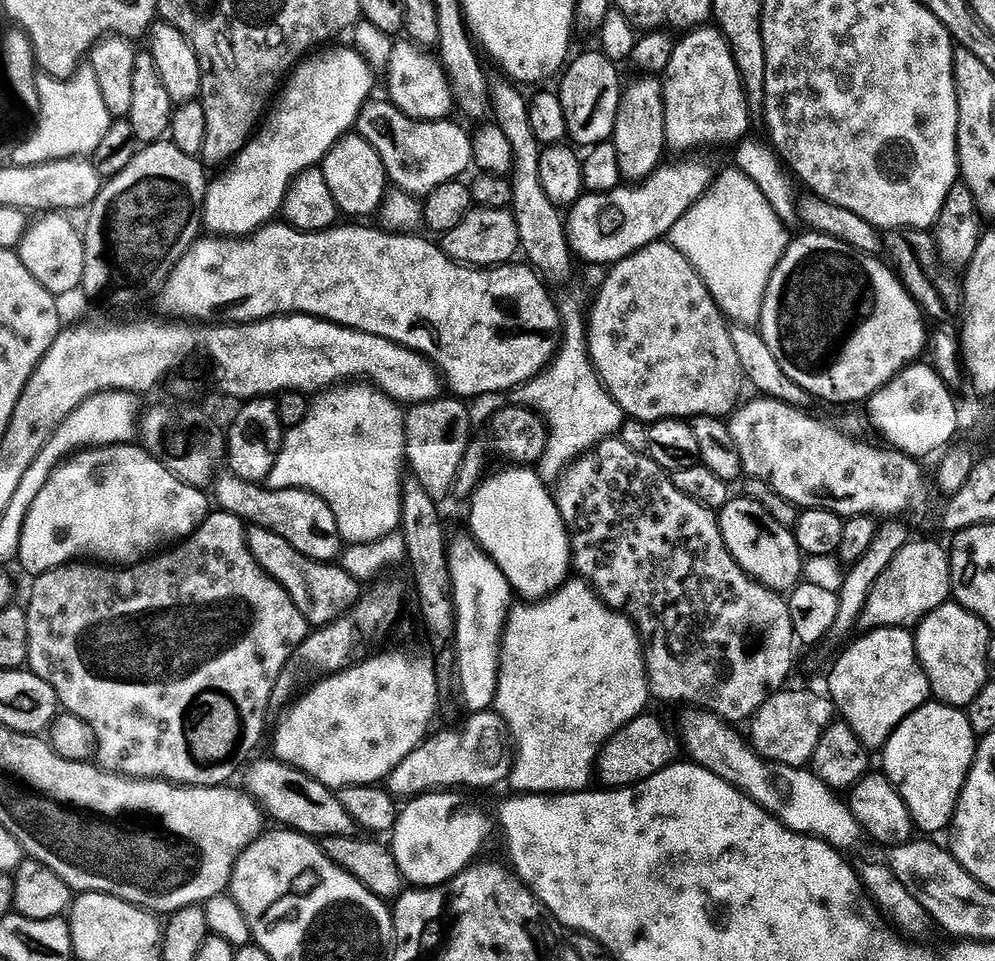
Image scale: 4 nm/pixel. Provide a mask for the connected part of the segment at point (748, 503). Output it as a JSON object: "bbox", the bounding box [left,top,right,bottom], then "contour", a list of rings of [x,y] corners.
{"bbox":[718,499,805,594],"contour":[[[729,499],[728,504],[724,508],[719,509],[718,519],[720,521],[720,529],[722,530],[722,538],[726,542],[730,554],[736,559],[740,569],[752,577],[756,583],[764,584],[772,591],[781,594],[792,592],[801,583],[802,576],[800,576],[800,571],[803,570],[803,562],[805,563],[805,561],[802,559],[802,553],[793,529],[789,525],[787,528],[786,525],[779,524],[758,501]]]}

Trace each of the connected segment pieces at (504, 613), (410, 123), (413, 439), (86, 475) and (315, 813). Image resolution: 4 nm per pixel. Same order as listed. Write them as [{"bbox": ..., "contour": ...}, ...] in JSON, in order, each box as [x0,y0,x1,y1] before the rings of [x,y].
[{"bbox":[447,535,514,714],"contour":[[[463,535],[447,545],[447,553],[451,598],[455,608],[454,649],[460,700],[468,714],[475,714],[489,711],[496,703],[500,639],[504,637],[504,623],[508,621],[514,593],[500,567],[481,550],[471,535]]]},{"bbox":[354,100,473,198],"contour":[[[370,100],[360,112],[354,128],[357,135],[370,142],[370,146],[373,146],[375,152],[382,158],[389,181],[399,191],[423,198],[432,193],[438,186],[444,185],[445,182],[463,177],[464,172],[473,165],[471,135],[453,122],[452,120],[412,120],[389,101],[375,102],[375,100]]]},{"bbox":[404,398,472,502],"contour":[[[460,398],[431,400],[425,404],[411,405],[404,417],[404,451],[407,467],[410,469],[411,475],[416,476],[418,482],[425,487],[426,494],[435,502],[442,502],[442,500],[449,499],[453,495],[456,475],[464,462],[464,457],[468,455],[470,441],[472,440],[470,439],[472,436],[472,420],[468,417],[468,408],[464,404],[467,403]]]},{"bbox":[18,443,210,578],"contour":[[[131,443],[85,448],[68,456],[49,476],[34,499],[21,530],[18,564],[35,578],[52,568],[76,562],[103,562],[108,566],[131,566],[153,554],[183,542],[210,514],[210,500],[199,488],[177,478],[143,447]]]},{"bbox":[242,758,357,838],"contour":[[[279,758],[271,759],[253,759],[247,765],[248,773],[244,776],[242,788],[269,817],[272,815],[280,823],[277,825],[313,838],[350,836],[357,831],[356,824],[350,814],[346,814],[339,795],[333,789],[293,768],[291,764],[284,764]]]}]

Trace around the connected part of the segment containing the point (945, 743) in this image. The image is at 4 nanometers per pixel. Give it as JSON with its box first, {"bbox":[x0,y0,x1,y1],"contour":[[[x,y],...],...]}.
{"bbox":[882,702,978,833],"contour":[[[929,702],[914,710],[892,732],[882,749],[883,775],[898,790],[921,833],[940,832],[949,827],[956,803],[976,757],[978,737],[970,726],[967,711],[948,704]]]}

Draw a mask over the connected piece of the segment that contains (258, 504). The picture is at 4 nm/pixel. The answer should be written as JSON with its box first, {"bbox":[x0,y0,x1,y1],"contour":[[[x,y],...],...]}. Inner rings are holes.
{"bbox":[212,470,344,563],"contour":[[[230,470],[222,472],[215,477],[212,484],[213,499],[221,511],[234,514],[246,524],[269,529],[312,561],[333,563],[341,555],[344,541],[338,530],[337,519],[334,518],[329,504],[320,495],[304,488],[269,489],[247,483]]]}

